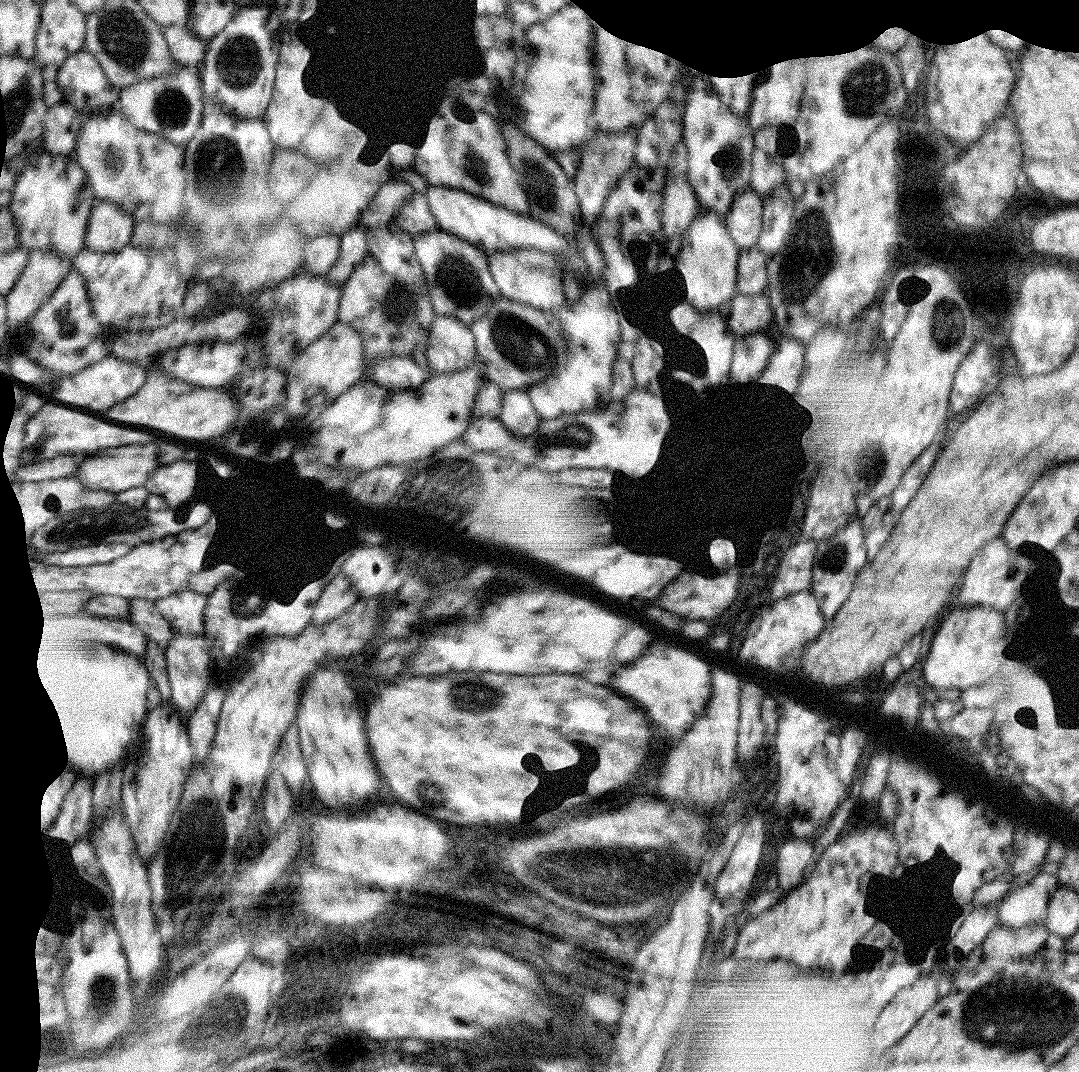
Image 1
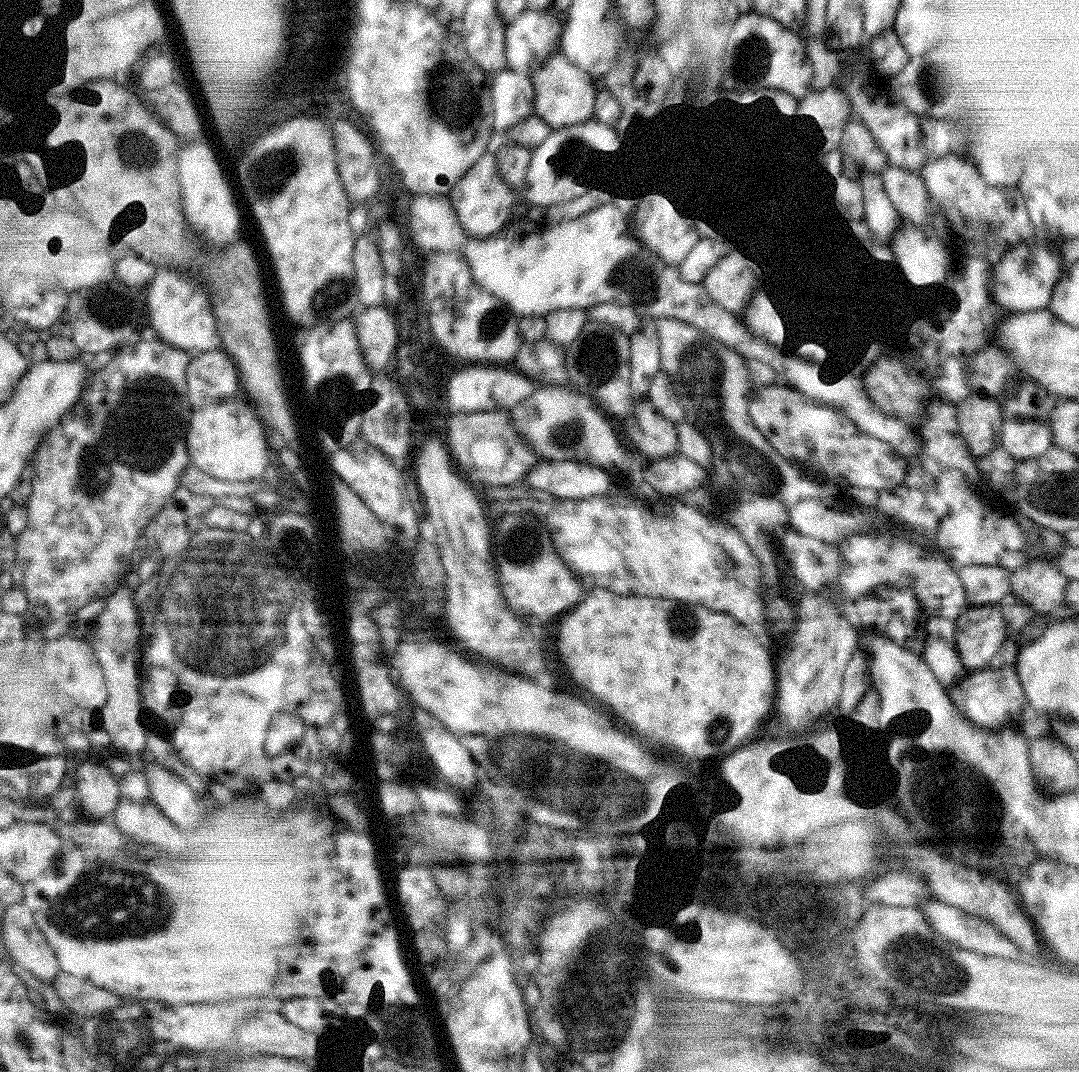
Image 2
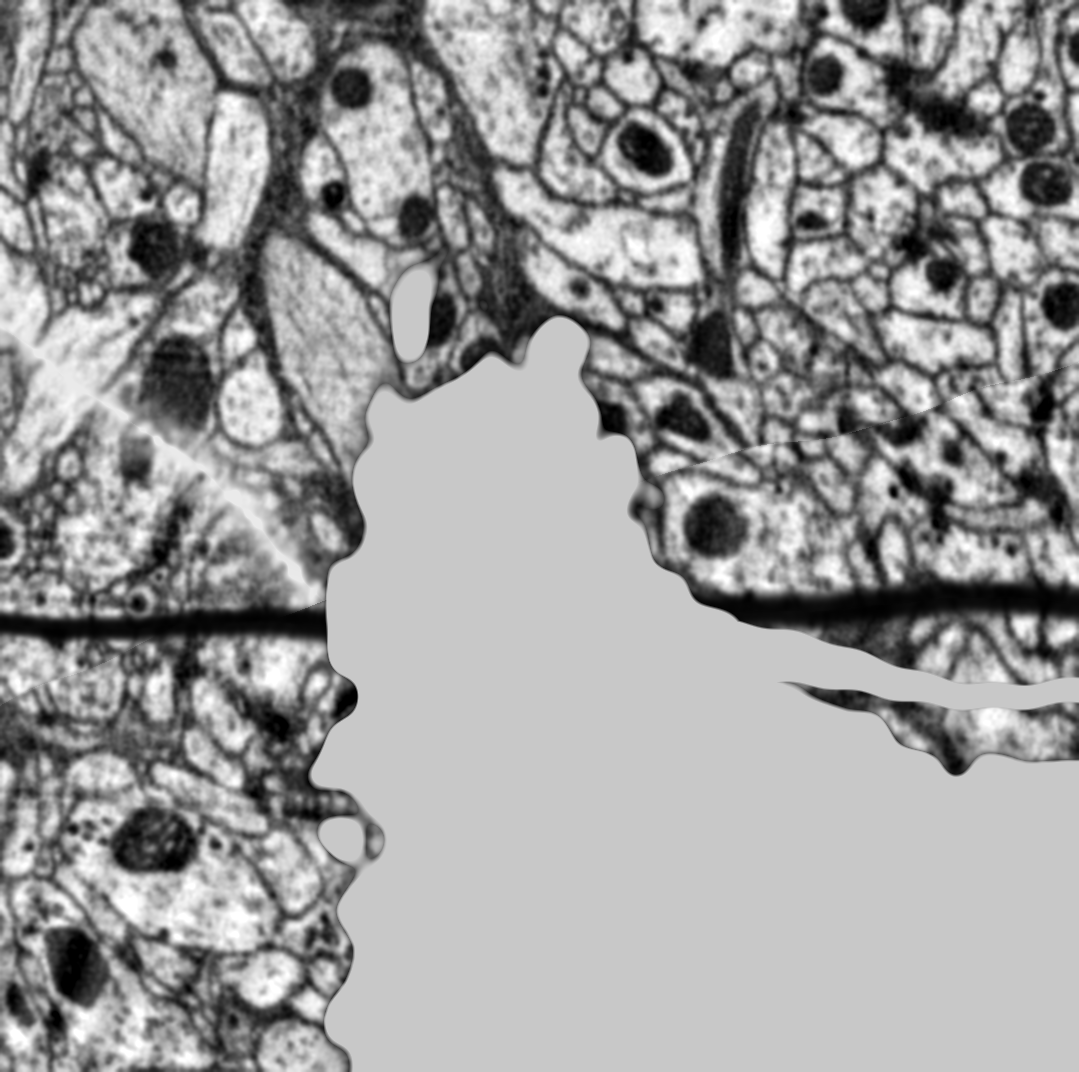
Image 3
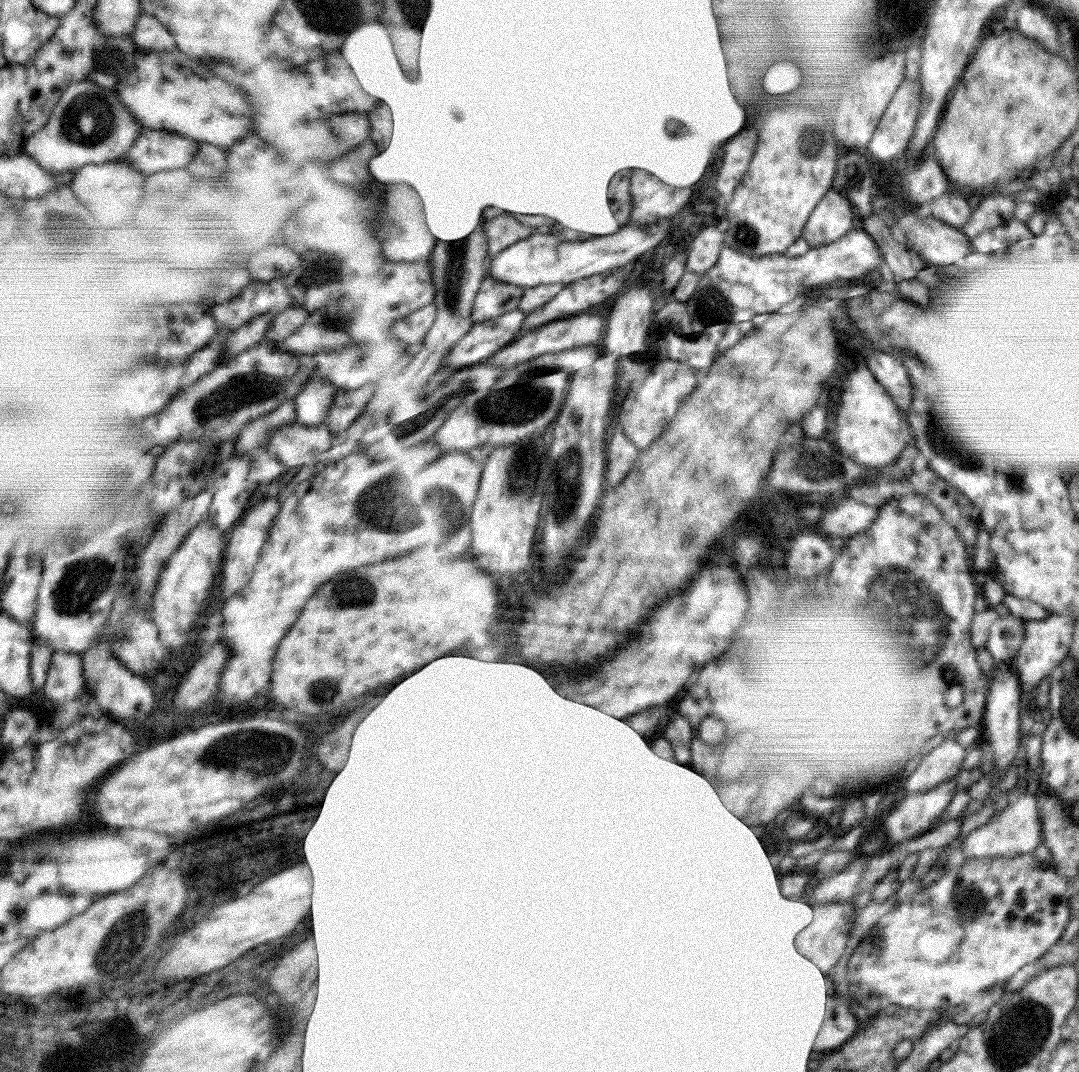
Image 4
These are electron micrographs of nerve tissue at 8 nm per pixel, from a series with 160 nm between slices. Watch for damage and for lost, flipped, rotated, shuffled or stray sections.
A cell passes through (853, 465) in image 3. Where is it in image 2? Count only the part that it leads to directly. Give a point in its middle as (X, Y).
(694, 445)

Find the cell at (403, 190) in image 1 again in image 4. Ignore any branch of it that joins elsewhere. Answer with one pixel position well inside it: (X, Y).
(158, 150)

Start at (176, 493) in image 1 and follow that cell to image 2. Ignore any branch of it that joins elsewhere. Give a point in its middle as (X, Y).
(1026, 439)

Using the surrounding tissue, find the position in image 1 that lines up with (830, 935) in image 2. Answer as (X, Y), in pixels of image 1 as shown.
(295, 968)

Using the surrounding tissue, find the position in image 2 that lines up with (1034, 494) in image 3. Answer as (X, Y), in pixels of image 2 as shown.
(944, 471)

